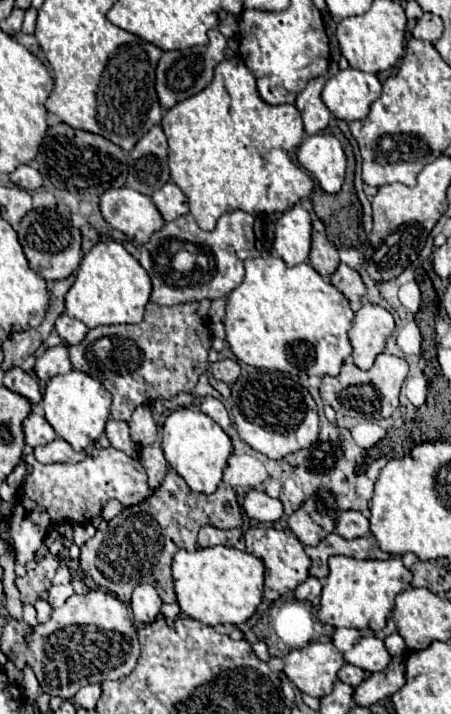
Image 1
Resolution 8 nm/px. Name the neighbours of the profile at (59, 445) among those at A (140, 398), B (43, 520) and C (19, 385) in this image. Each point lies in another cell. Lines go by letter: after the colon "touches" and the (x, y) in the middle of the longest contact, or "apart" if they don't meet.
A: apart
B: touches (58, 462)
C: apart

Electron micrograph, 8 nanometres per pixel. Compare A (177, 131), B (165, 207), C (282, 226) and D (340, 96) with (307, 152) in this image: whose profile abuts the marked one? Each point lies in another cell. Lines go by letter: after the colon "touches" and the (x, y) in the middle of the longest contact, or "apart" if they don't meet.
A: touches (308, 173)
B: apart
C: apart
D: apart

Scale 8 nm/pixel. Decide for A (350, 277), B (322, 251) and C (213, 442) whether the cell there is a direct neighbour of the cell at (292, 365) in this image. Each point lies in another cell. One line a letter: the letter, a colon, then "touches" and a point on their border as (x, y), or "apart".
A: touches (342, 295)
B: touches (317, 271)
C: apart

